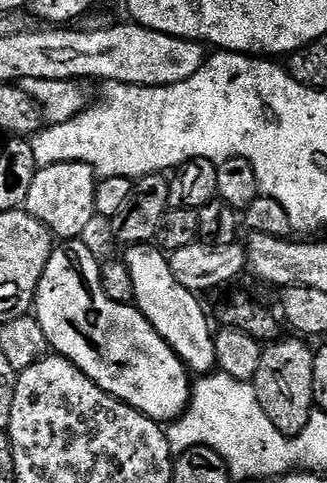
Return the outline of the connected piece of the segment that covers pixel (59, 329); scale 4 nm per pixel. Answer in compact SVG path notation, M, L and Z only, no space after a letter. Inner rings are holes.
M85 246L73 251L57 248L47 260L47 268L37 289L35 317L43 328L43 336L47 336L49 349L54 355L66 358L71 364L78 366L96 386L106 390L118 402L126 402L140 414L145 414L159 423L172 423L180 418L189 406L190 371L186 370L180 356L153 331L151 324L139 313L136 306L120 306L114 302L106 302L104 297L97 296L97 299L93 299L89 295L81 270L73 263L88 254L89 250Z

